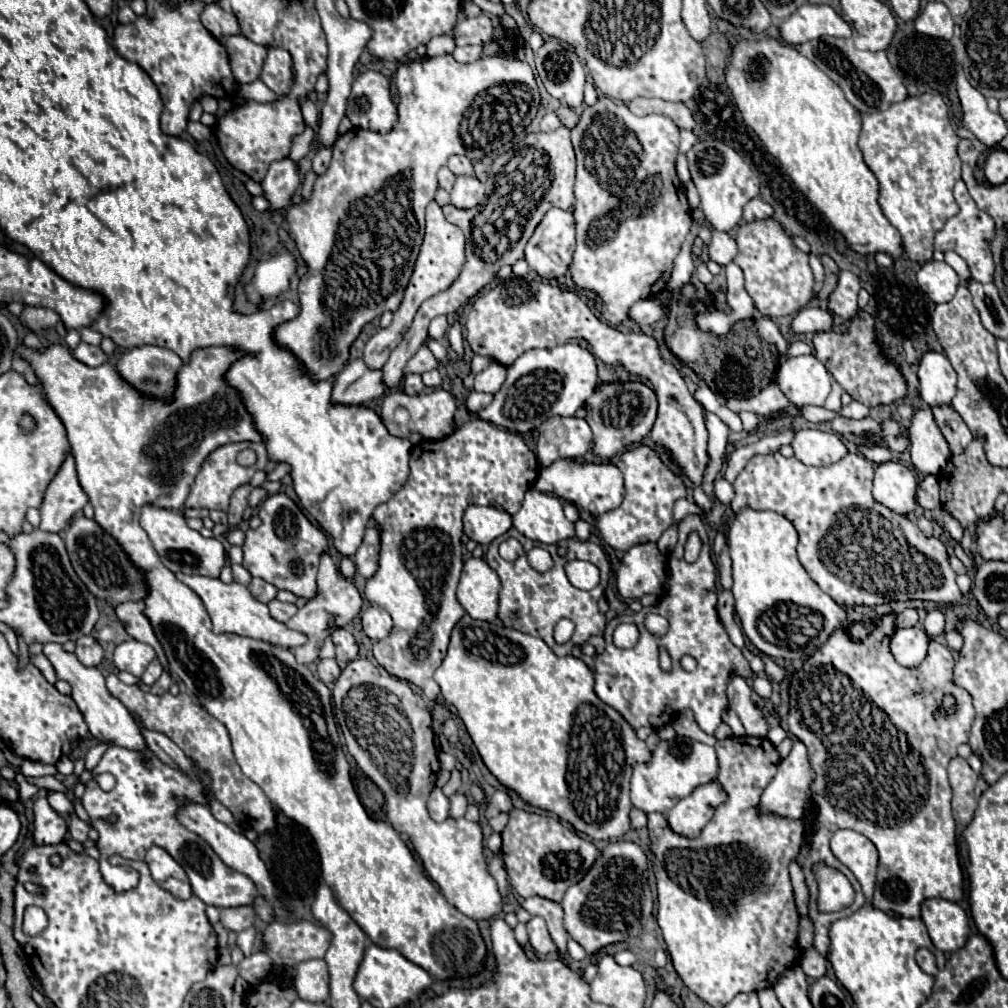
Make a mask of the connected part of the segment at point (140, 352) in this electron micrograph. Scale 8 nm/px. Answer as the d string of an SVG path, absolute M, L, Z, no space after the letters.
M139 346L119 358L117 370L137 390L169 398L175 390L175 376L181 364L181 358L167 348Z

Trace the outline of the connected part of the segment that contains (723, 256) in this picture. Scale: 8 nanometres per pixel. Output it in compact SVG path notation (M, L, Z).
M713 230L713 242L709 244L707 254L709 254L709 258L715 260L717 264L725 266L725 264L729 264L729 262L735 258L735 254L737 254L737 244L735 244L735 240L733 240L727 232L717 232L717 230Z

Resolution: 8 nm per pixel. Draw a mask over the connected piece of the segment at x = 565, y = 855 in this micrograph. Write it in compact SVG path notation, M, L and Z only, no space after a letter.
M517 808L509 812L509 822L501 832L501 838L501 858L509 874L509 884L523 898L543 896L561 902L565 890L583 878L585 870L589 870L589 866L599 854L593 842L581 838L573 828L565 826L561 820Z

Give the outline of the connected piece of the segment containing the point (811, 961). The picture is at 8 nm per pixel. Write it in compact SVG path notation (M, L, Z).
M810 947L807 954L803 954L801 958L801 968L809 978L817 980L826 974L826 957L821 956L814 947Z

